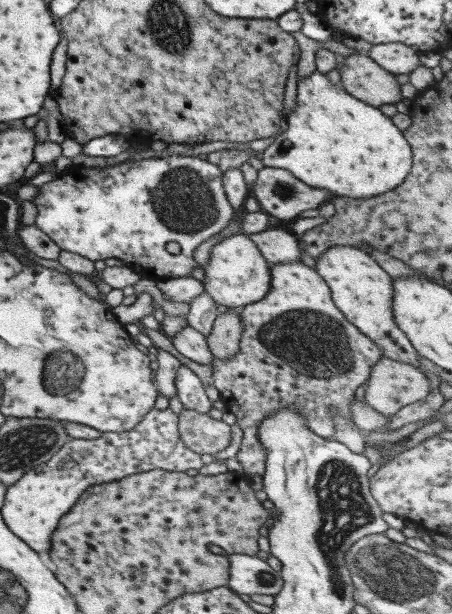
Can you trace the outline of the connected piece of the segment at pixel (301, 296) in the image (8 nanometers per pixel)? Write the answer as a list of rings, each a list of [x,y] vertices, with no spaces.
[[[297,261],[295,264],[269,266],[270,287],[267,294],[261,300],[238,309],[242,322],[239,350],[226,361],[213,358],[210,362],[212,385],[224,402],[224,410],[235,416],[235,424],[243,433],[234,457],[245,475],[263,476],[266,450],[259,442],[258,426],[266,416],[283,407],[299,411],[306,418],[309,430],[321,438],[333,440],[334,426],[330,412],[337,409],[340,415],[350,418],[348,406],[353,400],[354,389],[366,382],[371,367],[382,356],[382,350],[340,313],[331,300],[329,287],[313,268]]]

